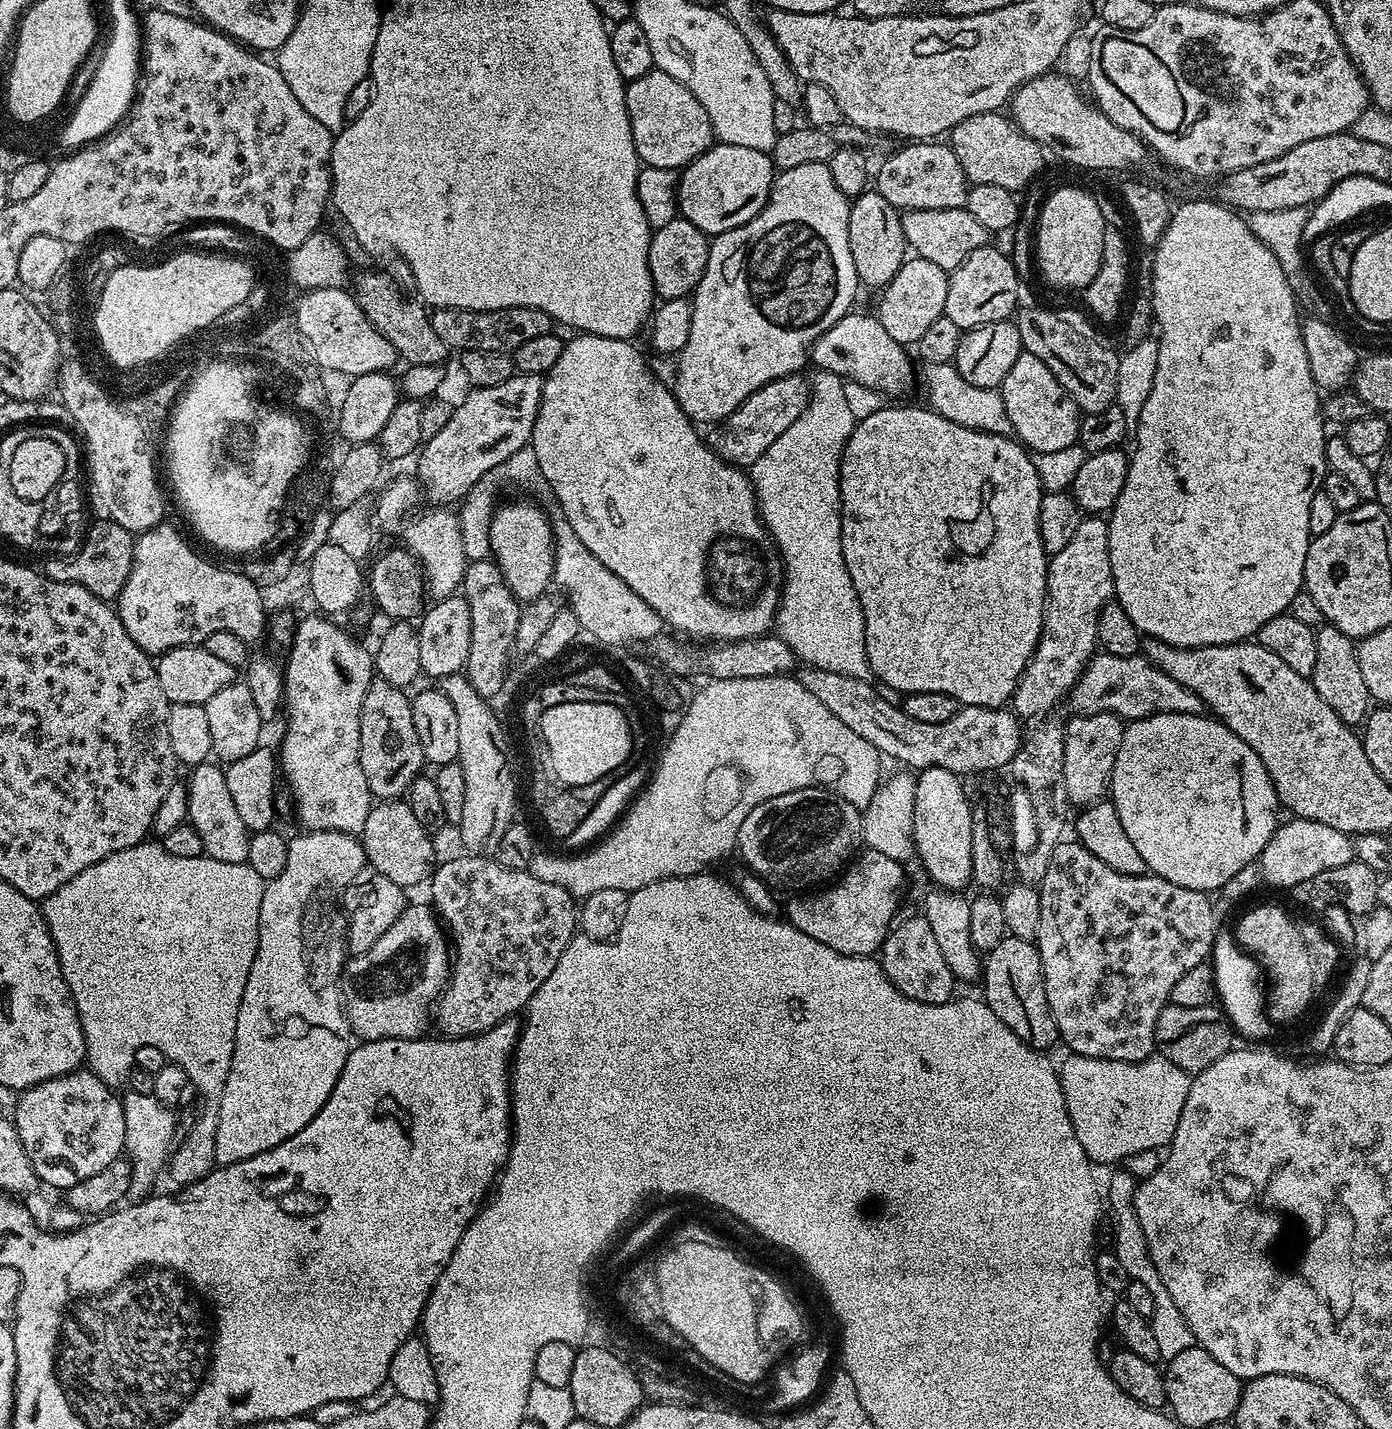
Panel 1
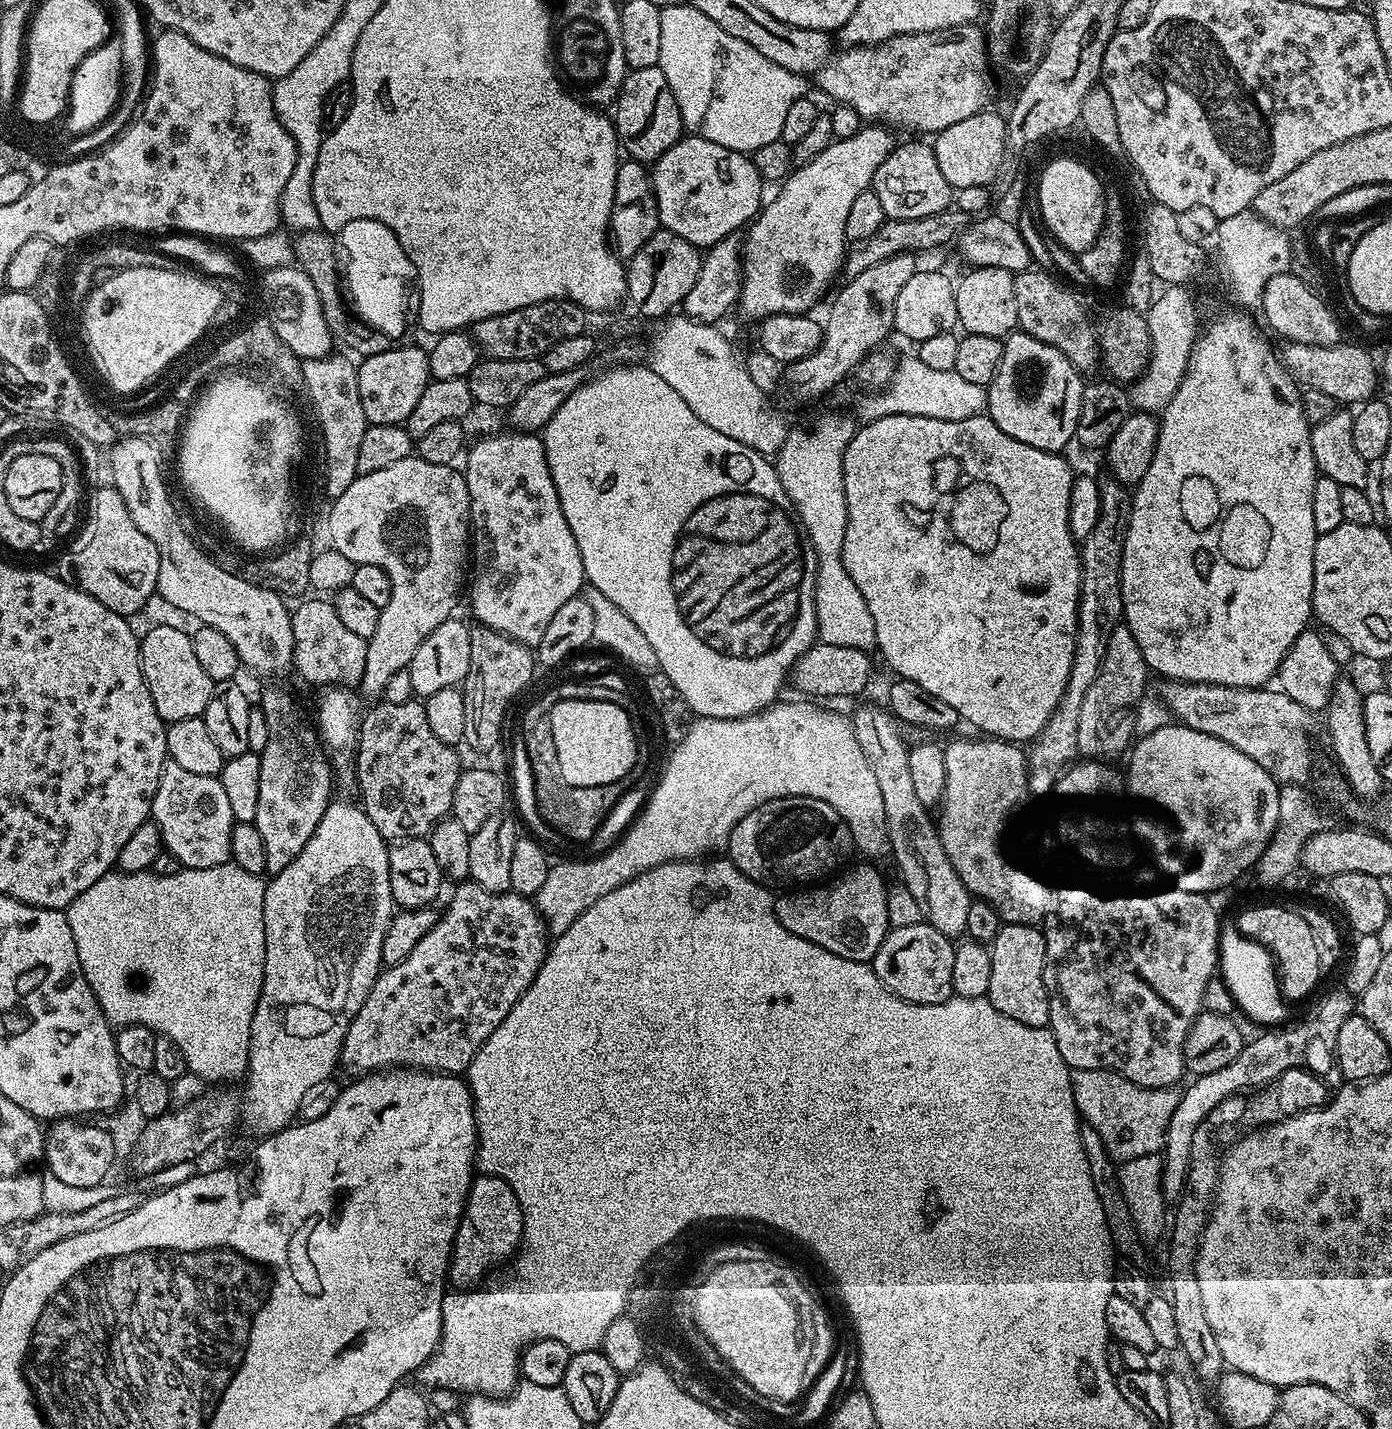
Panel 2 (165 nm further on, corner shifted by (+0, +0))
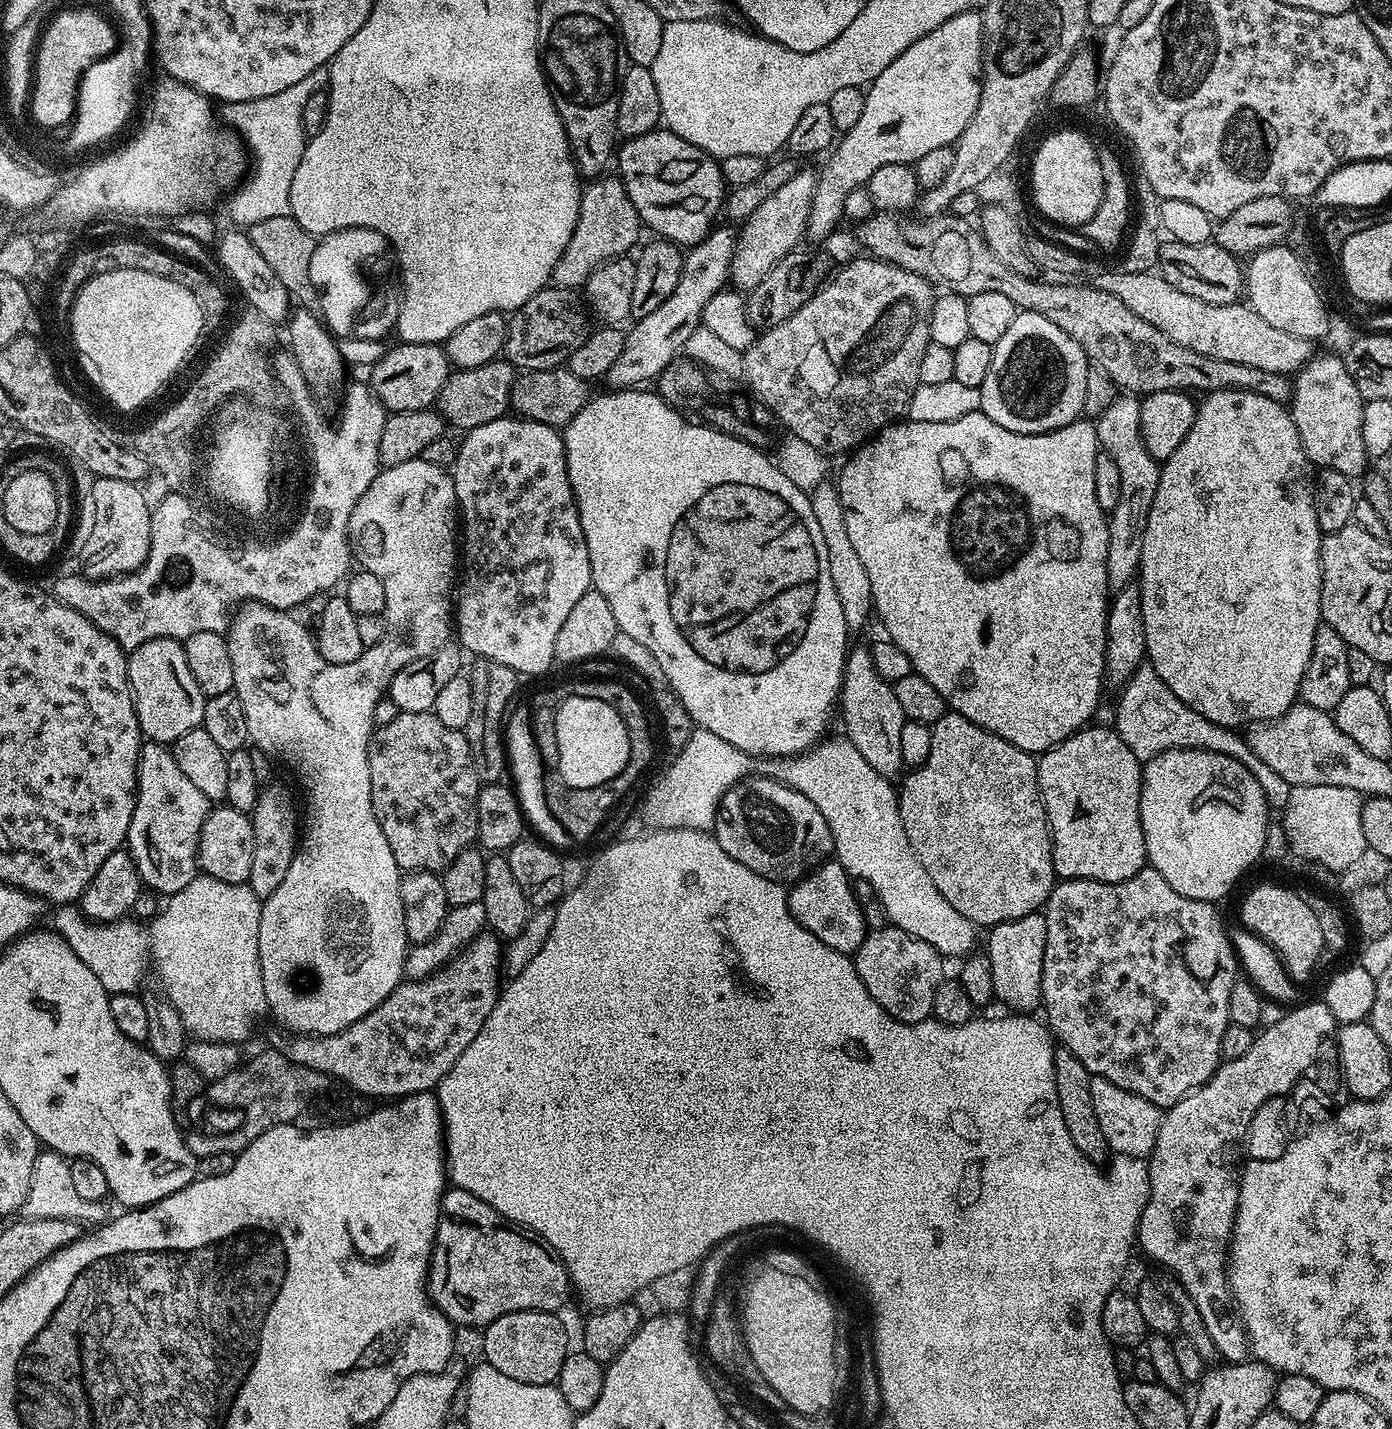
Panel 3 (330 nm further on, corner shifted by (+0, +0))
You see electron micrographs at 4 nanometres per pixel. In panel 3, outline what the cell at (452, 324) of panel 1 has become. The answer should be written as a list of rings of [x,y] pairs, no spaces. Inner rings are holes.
[[[545,286],[511,313],[507,317],[503,359],[524,372],[541,372],[567,365],[570,354],[582,346],[590,331],[589,313],[580,300],[576,301],[576,295],[575,291],[567,288]]]

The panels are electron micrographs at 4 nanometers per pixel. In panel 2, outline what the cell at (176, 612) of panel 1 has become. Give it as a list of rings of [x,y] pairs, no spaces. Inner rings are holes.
[[[266,689],[258,700],[258,707],[264,711],[268,737],[266,750],[258,754],[258,814],[254,823],[258,834],[262,834],[266,869],[275,874],[286,870],[302,854],[302,846],[318,830],[318,822],[322,822],[322,814],[326,814],[333,799],[332,772],[324,761],[325,749],[317,725],[286,689]]]

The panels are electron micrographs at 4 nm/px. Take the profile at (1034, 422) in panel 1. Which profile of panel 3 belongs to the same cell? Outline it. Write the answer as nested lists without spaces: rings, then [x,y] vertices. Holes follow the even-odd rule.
[[[1017,311],[1014,322],[1010,322],[1010,330],[1006,330],[1006,334],[1002,334],[1002,338],[998,338],[998,342],[992,345],[992,357],[990,358],[990,374],[986,374],[986,382],[982,382],[980,389],[980,411],[984,412],[993,420],[998,422],[998,426],[1006,426],[1006,430],[1011,432],[1021,432],[1022,434],[1042,434],[1043,432],[1053,432],[1059,428],[1065,428],[1066,425],[1072,424],[1075,420],[1081,419],[1084,411],[1084,399],[1086,398],[1086,378],[1090,361],[1088,355],[1082,350],[1082,346],[1078,346],[1078,342],[1074,342],[1074,338],[1070,338],[1062,330],[1058,330],[1058,326],[1054,326],[1054,322],[1050,322],[1050,318],[1042,318],[1042,314],[1037,312]]]

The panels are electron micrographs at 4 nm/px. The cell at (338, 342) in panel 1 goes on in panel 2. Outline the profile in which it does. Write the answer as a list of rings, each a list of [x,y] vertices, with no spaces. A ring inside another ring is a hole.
[[[298,266],[278,267],[270,269],[262,277],[262,284],[268,291],[266,304],[271,309],[273,328],[284,345],[300,357],[301,361],[329,355],[334,348],[332,332],[326,324],[318,290],[314,290],[314,282],[310,282],[307,274]]]

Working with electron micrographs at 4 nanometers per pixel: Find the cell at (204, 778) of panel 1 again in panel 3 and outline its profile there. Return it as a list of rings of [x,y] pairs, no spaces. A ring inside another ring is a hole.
[[[151,742],[141,743],[136,771],[134,818],[130,818],[126,851],[145,889],[169,897],[196,879],[198,838],[209,811],[210,801],[206,794],[197,790],[187,780],[186,774],[178,770],[178,762],[174,762],[171,747]]]

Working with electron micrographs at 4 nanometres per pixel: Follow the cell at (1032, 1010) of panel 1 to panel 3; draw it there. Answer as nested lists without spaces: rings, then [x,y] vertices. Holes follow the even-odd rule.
[[[1031,912],[1010,922],[991,925],[986,955],[994,974],[994,997],[1016,1014],[1032,1014],[1041,1007],[1042,970],[1046,954],[1046,918]]]

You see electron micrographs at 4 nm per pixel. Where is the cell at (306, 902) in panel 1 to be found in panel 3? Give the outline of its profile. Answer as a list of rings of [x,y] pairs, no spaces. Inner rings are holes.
[[[422,458],[402,462],[402,466],[381,467],[380,472],[370,482],[366,494],[358,498],[348,523],[348,545],[352,547],[355,563],[361,569],[380,577],[386,590],[386,606],[382,613],[384,633],[373,648],[365,648],[354,662],[331,664],[320,657],[316,648],[313,633],[307,627],[299,625],[287,611],[267,608],[264,604],[249,602],[233,615],[231,625],[226,633],[230,662],[234,662],[234,682],[232,687],[236,697],[242,702],[242,714],[246,714],[246,730],[248,739],[265,756],[278,762],[281,760],[288,768],[296,768],[296,776],[302,787],[308,791],[308,813],[302,816],[302,832],[296,845],[294,862],[290,862],[290,871],[282,878],[282,886],[274,890],[274,894],[263,901],[260,906],[258,922],[258,958],[262,966],[262,986],[266,986],[266,1002],[268,1012],[277,1025],[283,1026],[292,1034],[310,1036],[337,1036],[354,1022],[358,1022],[370,1010],[374,1010],[389,996],[405,979],[404,959],[408,957],[410,941],[404,925],[404,911],[400,897],[400,881],[402,869],[394,862],[394,850],[390,850],[390,842],[386,842],[386,834],[382,834],[382,826],[378,826],[378,818],[374,814],[374,806],[370,798],[370,766],[368,765],[368,741],[374,731],[374,708],[380,700],[385,699],[388,684],[402,666],[410,666],[410,662],[418,662],[422,658],[430,658],[439,648],[449,643],[454,632],[454,581],[458,576],[458,509],[456,491],[451,471],[445,470],[434,462],[426,462]]]

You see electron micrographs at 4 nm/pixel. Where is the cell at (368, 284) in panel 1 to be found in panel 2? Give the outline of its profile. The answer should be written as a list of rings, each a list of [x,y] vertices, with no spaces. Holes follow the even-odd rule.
[[[324,230],[302,232],[295,237],[294,247],[295,263],[307,274],[310,282],[314,282],[314,290],[318,290],[318,298],[322,302],[322,312],[326,318],[328,329],[332,332],[333,341],[337,345],[345,344],[349,348],[349,350],[347,349],[349,353],[357,352],[357,357],[360,358],[373,356],[393,347],[394,342],[386,334],[374,330],[359,316],[350,314],[350,304],[346,299],[345,289],[342,287],[342,264],[338,259],[333,237]],[[332,244],[334,249],[332,249]],[[336,256],[338,261],[336,261]]]

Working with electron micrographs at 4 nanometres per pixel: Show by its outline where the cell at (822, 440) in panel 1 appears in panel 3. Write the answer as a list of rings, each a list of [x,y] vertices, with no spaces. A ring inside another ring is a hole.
[[[830,483],[820,484],[811,493],[810,499],[814,518],[818,518],[818,526],[822,529],[822,538],[826,542],[826,554],[830,558],[830,578],[834,578],[834,590],[838,590],[838,602],[842,602],[842,615],[846,618],[849,630],[860,628],[873,615],[872,591],[870,577],[866,575],[866,566],[858,558],[854,545],[850,543],[850,534],[846,531],[844,507],[840,501],[840,493]]]

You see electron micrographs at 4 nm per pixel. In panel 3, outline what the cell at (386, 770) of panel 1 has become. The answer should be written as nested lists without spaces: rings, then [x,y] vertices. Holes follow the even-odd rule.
[[[397,712],[392,722],[377,727],[368,741],[370,798],[378,826],[394,850],[394,862],[405,873],[443,873],[462,854],[477,843],[478,794],[482,787],[470,754],[467,735],[459,728],[442,726],[435,712]]]

